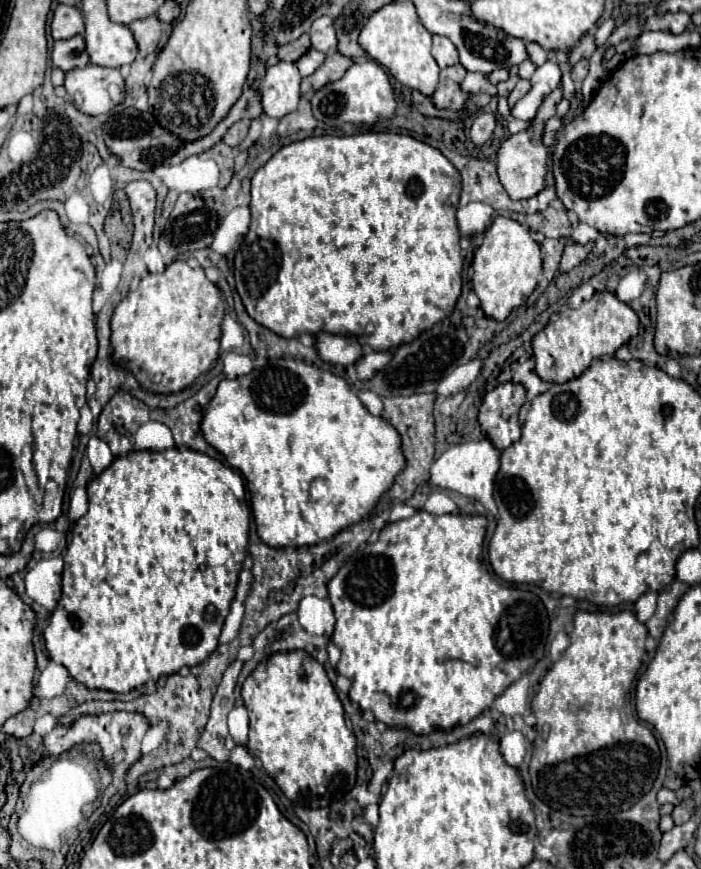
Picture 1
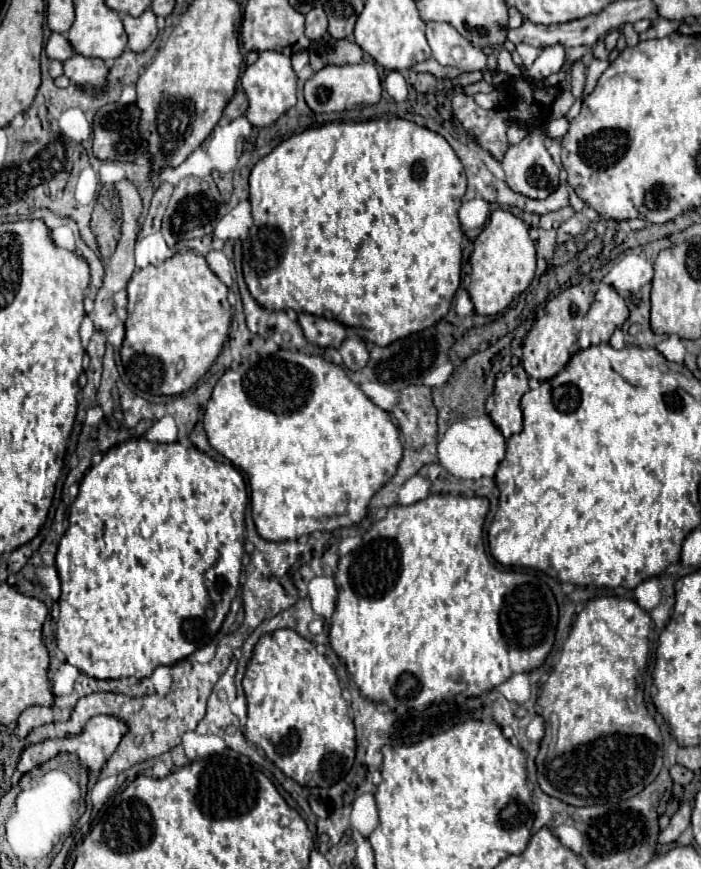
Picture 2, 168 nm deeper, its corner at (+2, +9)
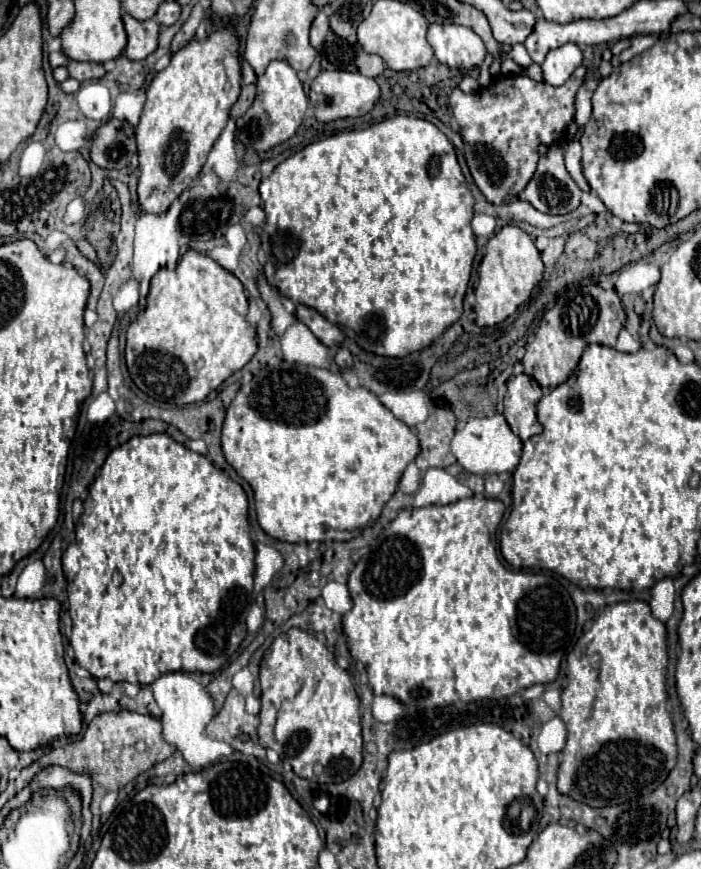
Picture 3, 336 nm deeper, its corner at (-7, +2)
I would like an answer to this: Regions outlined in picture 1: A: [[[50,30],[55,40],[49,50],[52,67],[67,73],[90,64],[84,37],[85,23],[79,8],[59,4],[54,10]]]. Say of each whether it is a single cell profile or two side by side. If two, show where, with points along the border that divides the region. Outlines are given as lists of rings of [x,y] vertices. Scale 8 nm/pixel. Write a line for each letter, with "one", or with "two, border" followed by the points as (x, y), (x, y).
A: two, border (83, 35), (77, 34), (55, 41)

